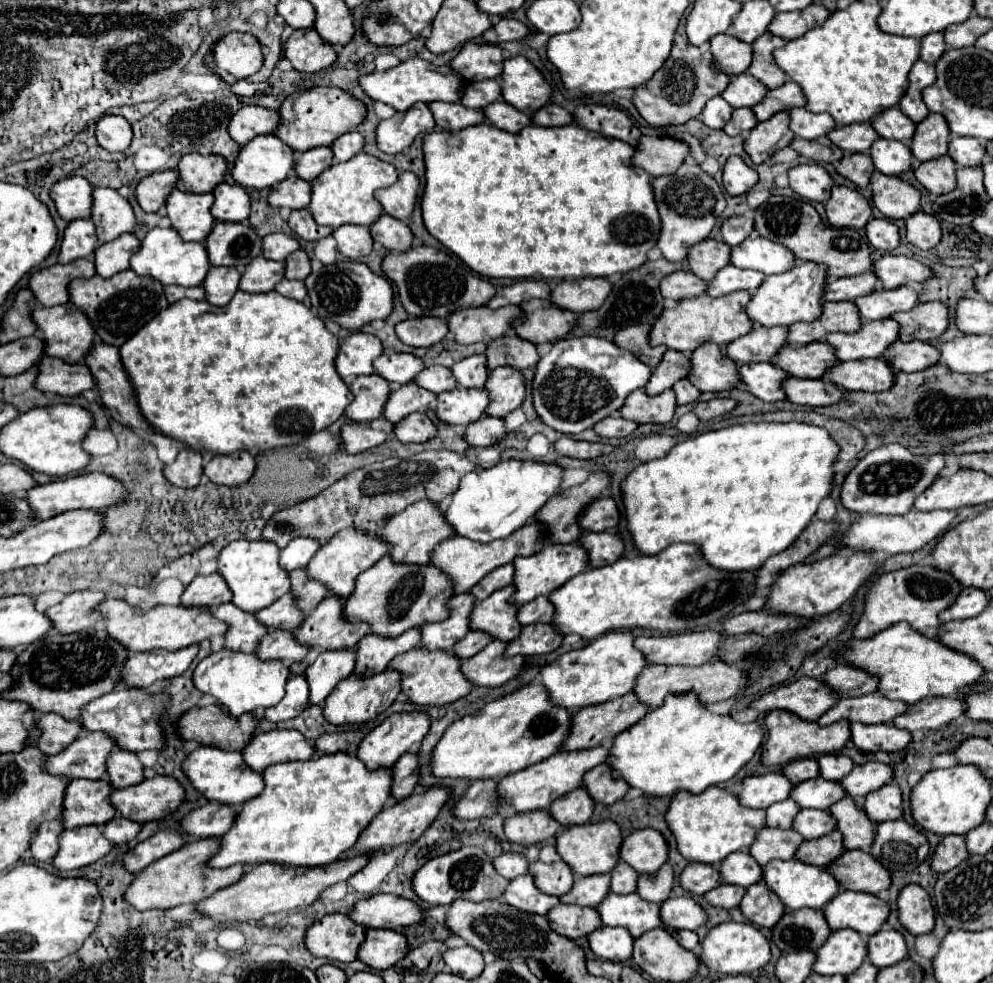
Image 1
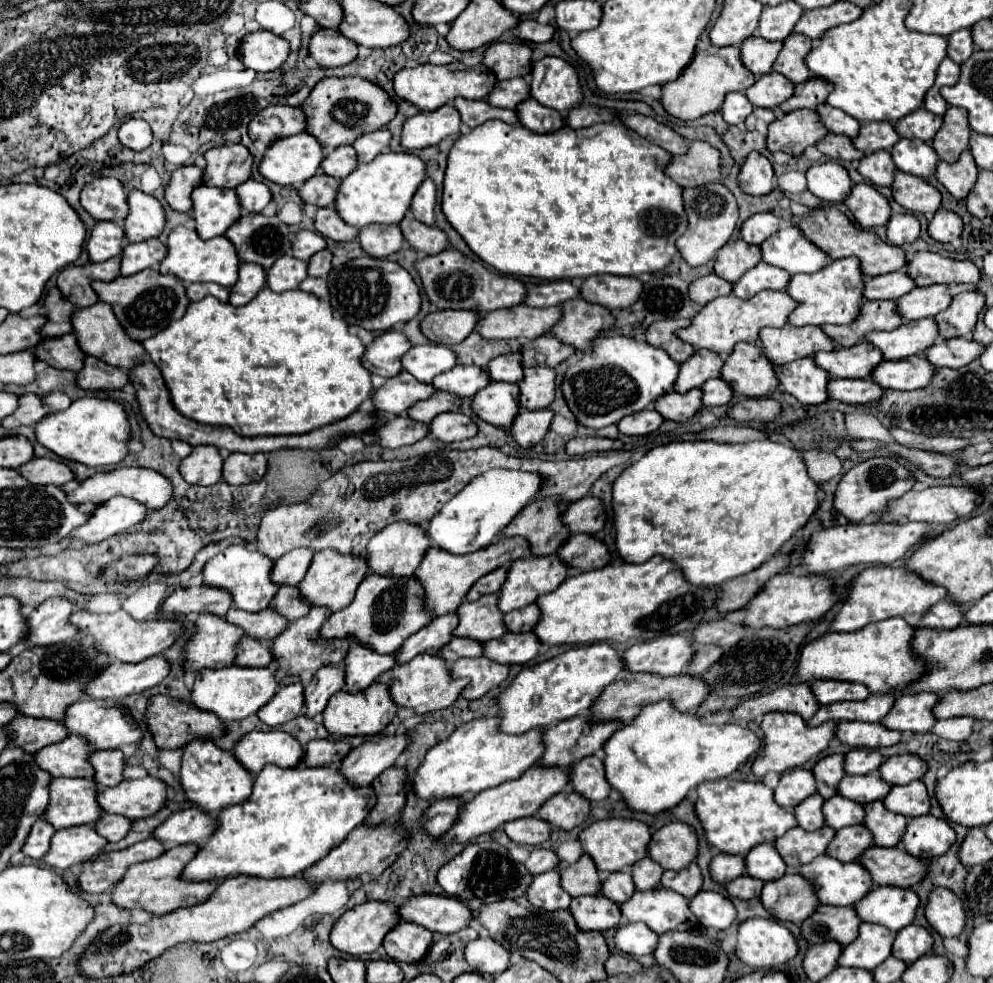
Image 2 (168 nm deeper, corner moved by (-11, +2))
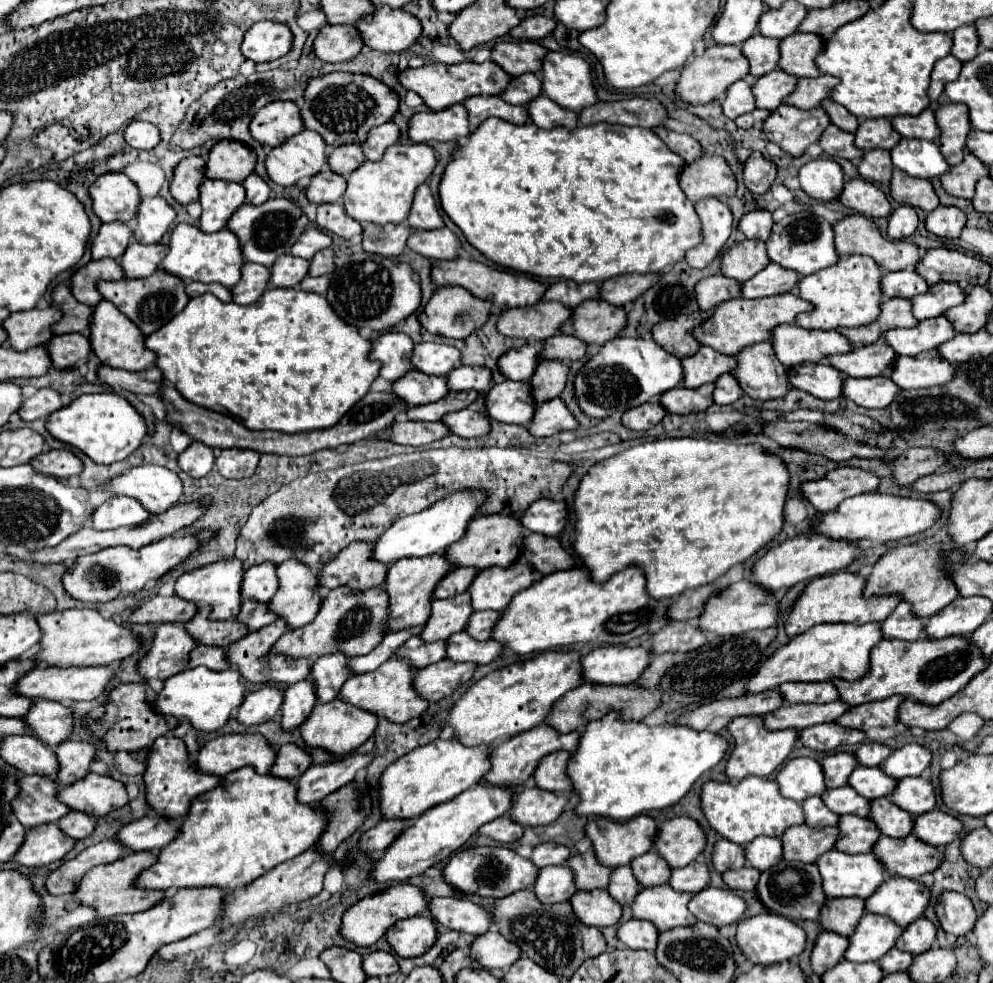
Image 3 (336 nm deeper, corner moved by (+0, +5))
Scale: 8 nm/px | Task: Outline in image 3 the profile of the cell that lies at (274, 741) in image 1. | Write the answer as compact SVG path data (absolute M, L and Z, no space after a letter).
M220 735L208 741L194 761L196 769L208 775L224 777L244 765L252 765L264 775L274 763L274 749L262 735Z

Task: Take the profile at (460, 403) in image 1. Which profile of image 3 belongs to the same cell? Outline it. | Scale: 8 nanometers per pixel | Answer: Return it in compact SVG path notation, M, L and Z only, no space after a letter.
M504 381L494 385L486 395L486 407L494 421L528 425L532 413L536 413L536 401L532 397L530 383Z

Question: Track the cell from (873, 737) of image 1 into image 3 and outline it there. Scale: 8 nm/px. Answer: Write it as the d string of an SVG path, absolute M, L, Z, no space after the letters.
M824 723L814 725L808 729L802 729L798 733L798 741L802 741L804 747L812 751L834 751L842 745L856 745L864 741L864 733L856 729L844 729L838 723Z

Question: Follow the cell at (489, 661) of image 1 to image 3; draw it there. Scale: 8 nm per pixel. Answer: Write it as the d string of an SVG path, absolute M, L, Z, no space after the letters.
M444 659L416 671L412 687L422 699L428 699L430 703L440 701L442 697L454 693L456 687L470 681L474 669L474 663L454 663Z

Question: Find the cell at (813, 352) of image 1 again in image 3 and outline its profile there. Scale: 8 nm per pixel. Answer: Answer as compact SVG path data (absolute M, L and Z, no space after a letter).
M878 339L876 345L860 347L844 355L832 355L830 363L848 377L878 377L892 373L896 357L896 351L884 339Z

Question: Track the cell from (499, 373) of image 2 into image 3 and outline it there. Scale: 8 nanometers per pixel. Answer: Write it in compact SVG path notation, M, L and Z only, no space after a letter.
M542 341L534 345L524 345L520 349L510 349L498 359L498 367L510 381L528 381L536 371L542 349L544 349Z

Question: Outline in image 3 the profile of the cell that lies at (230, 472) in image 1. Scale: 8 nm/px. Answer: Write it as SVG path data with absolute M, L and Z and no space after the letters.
M224 449L216 459L216 469L226 479L252 477L260 455L250 449Z

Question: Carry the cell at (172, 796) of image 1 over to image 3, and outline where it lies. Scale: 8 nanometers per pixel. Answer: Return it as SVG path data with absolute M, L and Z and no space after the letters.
M88 773L82 781L76 781L74 785L60 787L56 795L58 795L56 799L60 799L70 809L94 817L108 815L110 811L120 809L128 803L124 783L108 775L96 775L96 773Z

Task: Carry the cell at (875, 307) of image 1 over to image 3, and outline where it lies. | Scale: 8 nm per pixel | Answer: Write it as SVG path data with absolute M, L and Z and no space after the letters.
M940 283L930 287L928 293L922 293L912 299L914 303L914 317L922 319L932 319L944 315L948 309L962 305L966 297L966 291L956 285L956 283Z

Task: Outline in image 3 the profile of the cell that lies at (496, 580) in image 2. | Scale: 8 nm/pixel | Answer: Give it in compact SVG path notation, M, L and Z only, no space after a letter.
M472 567L452 569L434 587L432 597L434 599L446 599L446 597L454 597L456 593L464 593L468 589L468 585L472 583L472 577L476 577L476 569L472 569Z

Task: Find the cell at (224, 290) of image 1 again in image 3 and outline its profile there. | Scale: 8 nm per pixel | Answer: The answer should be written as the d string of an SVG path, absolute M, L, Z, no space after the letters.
M244 263L242 279L236 287L232 287L232 301L238 305L252 305L256 303L262 293L268 289L270 269L258 263Z

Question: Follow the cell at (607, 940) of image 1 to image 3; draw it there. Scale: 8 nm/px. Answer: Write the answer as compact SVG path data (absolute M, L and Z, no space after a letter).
M630 919L618 929L618 939L630 949L654 951L658 943L658 929L650 921Z

